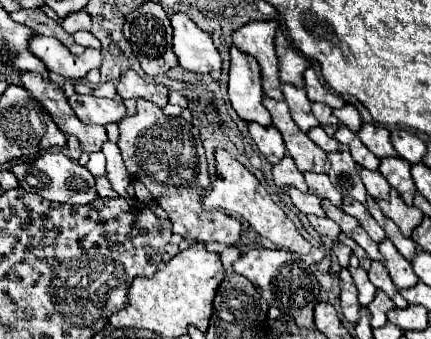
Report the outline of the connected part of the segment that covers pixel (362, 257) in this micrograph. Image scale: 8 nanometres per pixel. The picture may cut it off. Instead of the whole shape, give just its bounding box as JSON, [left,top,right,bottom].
[340,232,372,270]

